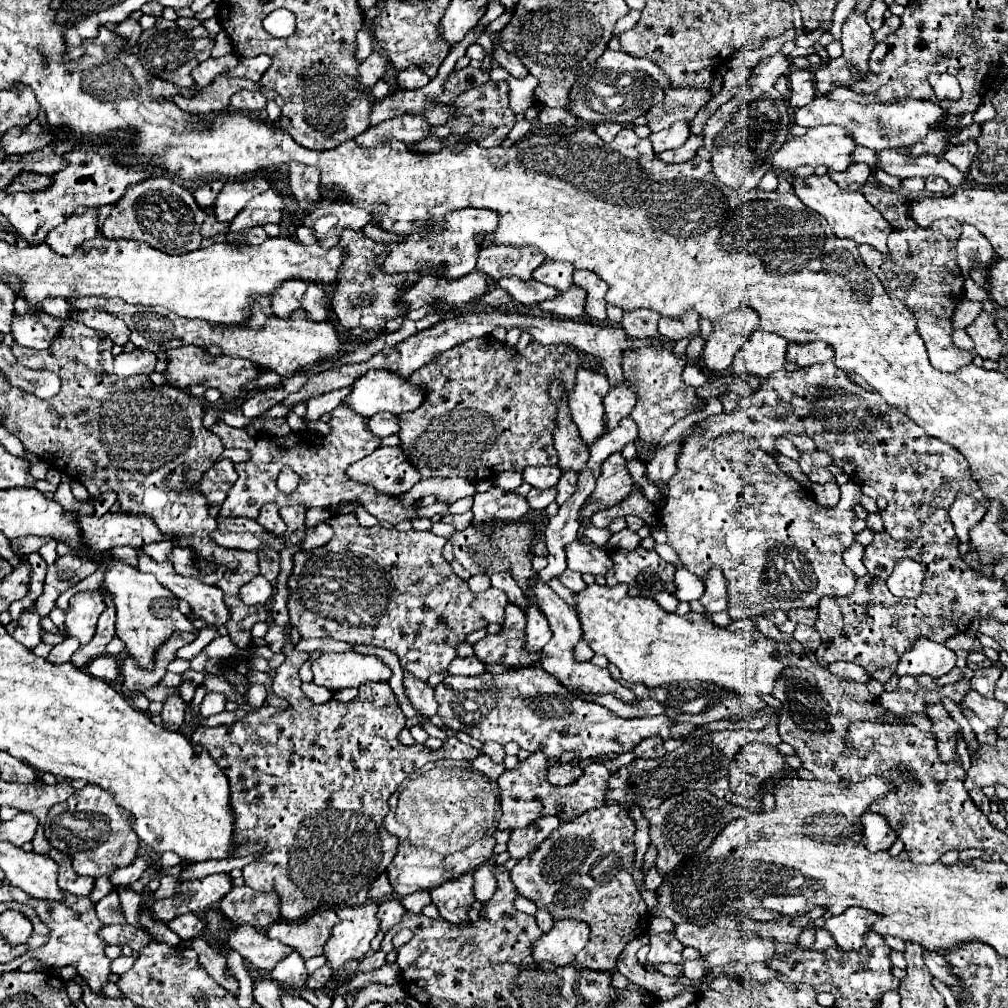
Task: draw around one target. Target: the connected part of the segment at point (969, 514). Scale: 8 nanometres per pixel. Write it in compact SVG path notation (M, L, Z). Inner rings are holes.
M957 495L955 503L949 509L949 517L951 523L955 525L957 537L961 543L969 543L969 531L971 527L977 525L977 521L985 515L985 507L981 507L981 503L977 503L973 497L969 495Z

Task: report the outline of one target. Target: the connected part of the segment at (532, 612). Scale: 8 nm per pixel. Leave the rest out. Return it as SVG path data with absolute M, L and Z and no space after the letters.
M529 603L529 615L527 615L525 635L527 635L525 649L529 653L541 653L543 645L547 645L549 639L551 639L549 623L545 623L545 617L541 615L541 611L537 611L535 607L531 607L531 603Z

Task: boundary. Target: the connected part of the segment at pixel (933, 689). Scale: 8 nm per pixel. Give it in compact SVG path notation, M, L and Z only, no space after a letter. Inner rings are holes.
M928 675L903 676L899 679L897 689L892 692L885 691L879 697L879 701L890 712L904 717L913 712L925 713L927 705L936 704L943 697L951 697L955 703L961 703L967 691L969 691L967 679L961 679L955 685L940 687Z

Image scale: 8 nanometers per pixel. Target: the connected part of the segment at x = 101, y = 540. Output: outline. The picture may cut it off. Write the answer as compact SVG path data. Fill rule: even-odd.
M123 511L105 513L103 517L79 517L79 527L89 551L109 551L119 545L131 545L139 549L155 541L175 539L175 535L161 533L147 515Z

